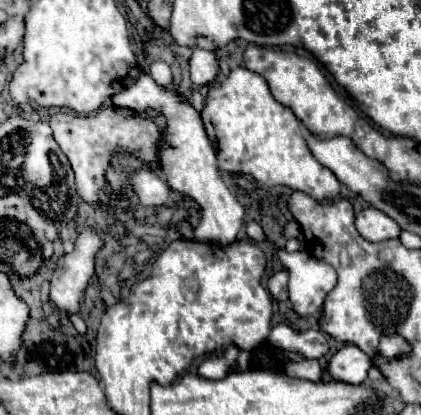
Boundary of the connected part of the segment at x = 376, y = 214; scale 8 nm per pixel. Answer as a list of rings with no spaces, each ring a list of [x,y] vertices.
[[[364,208],[356,214],[356,228],[368,242],[384,242],[400,236],[400,226],[376,208]]]

